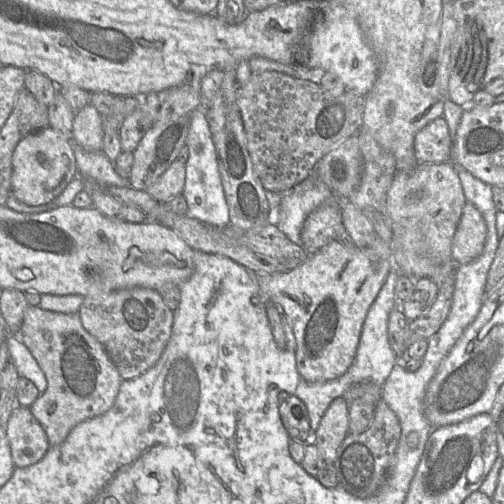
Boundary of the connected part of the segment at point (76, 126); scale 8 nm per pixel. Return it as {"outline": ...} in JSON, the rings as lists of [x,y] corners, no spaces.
{"outline":[[[91,104],[76,111],[71,132],[72,140],[86,151],[103,151],[103,116]]]}

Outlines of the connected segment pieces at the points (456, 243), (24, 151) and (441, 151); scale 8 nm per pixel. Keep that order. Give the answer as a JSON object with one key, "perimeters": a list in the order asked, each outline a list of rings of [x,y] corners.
{"perimeters":[[[[466,202],[455,232],[451,256],[457,265],[471,262],[483,251],[487,237],[487,227],[481,212]]],[[[49,126],[28,134],[14,149],[11,194],[27,205],[40,206],[51,203],[77,176],[73,142]]],[[[438,117],[414,139],[414,153],[419,163],[442,163],[452,160],[453,137],[447,121]]]]}

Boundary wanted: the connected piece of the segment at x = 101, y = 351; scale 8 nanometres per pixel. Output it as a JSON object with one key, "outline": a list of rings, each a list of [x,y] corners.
{"outline":[[[28,304],[17,337],[43,371],[47,388],[30,406],[50,446],[61,444],[72,428],[107,412],[119,393],[120,374],[103,345],[88,333],[76,314],[63,314]]]}

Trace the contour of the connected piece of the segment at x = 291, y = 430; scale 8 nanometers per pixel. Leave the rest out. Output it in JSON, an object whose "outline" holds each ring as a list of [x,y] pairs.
{"outline":[[[288,395],[280,402],[279,415],[289,438],[304,445],[311,442],[312,431],[307,407],[295,395]]]}

